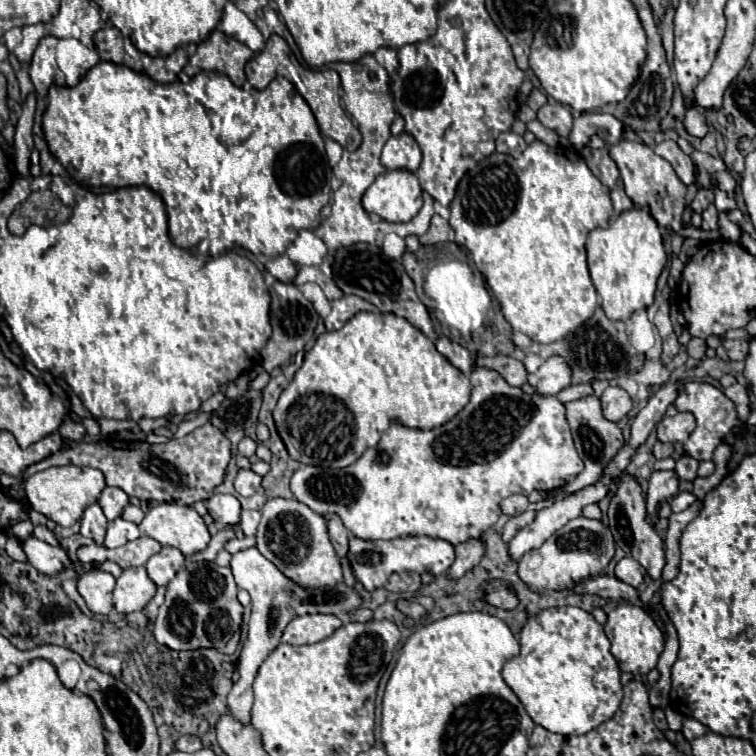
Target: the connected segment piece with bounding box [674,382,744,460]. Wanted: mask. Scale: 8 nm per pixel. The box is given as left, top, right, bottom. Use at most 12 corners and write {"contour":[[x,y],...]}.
{"contour":[[688,382],[674,406],[696,418],[684,454],[712,460],[744,422],[722,390]]}

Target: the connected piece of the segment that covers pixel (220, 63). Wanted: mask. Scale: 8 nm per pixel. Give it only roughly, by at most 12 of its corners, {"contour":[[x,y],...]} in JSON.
{"contour":[[214,30],[184,71],[226,74],[236,86],[246,82],[244,66],[254,52]]}

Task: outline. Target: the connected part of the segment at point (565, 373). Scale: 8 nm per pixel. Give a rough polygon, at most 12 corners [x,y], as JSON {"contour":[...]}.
{"contour":[[560,356],[548,358],[528,382],[542,396],[556,396],[570,384]]}

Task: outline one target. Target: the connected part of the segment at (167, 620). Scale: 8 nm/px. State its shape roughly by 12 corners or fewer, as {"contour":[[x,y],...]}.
{"contour":[[188,562],[154,622],[172,650],[222,650],[244,608],[230,568]]}

